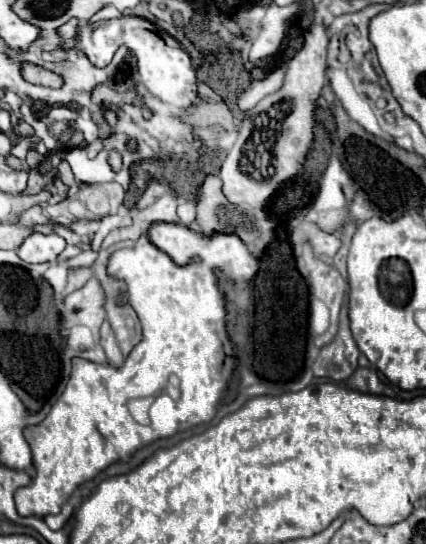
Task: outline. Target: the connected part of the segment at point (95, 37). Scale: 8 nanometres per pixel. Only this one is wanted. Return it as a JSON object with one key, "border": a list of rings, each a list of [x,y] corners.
{"border":[[[121,16],[115,20],[101,20],[93,22],[95,26],[77,26],[77,18],[71,18],[63,26],[57,28],[57,34],[61,36],[61,46],[65,50],[71,48],[81,48],[89,62],[97,68],[105,68],[107,62],[113,60],[113,54],[117,52],[119,46],[125,46],[137,62],[137,70],[141,74],[141,84],[161,102],[167,102],[177,108],[191,108],[201,104],[201,96],[197,92],[197,76],[195,76],[195,66],[187,50],[167,32],[163,30],[149,30],[145,18],[141,16]]]}

